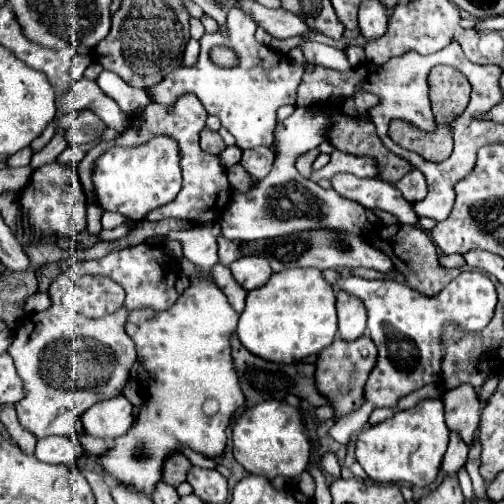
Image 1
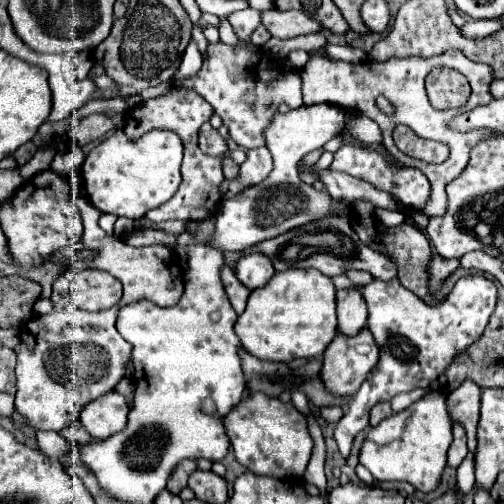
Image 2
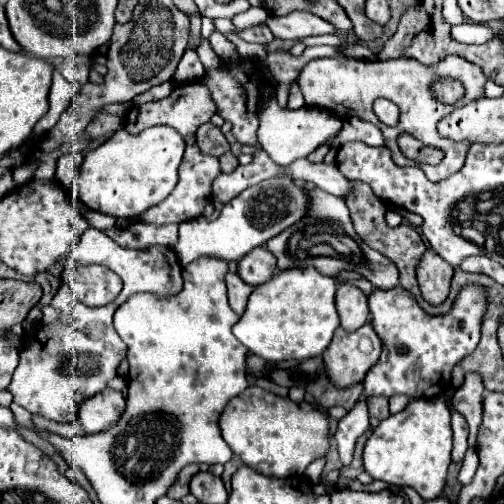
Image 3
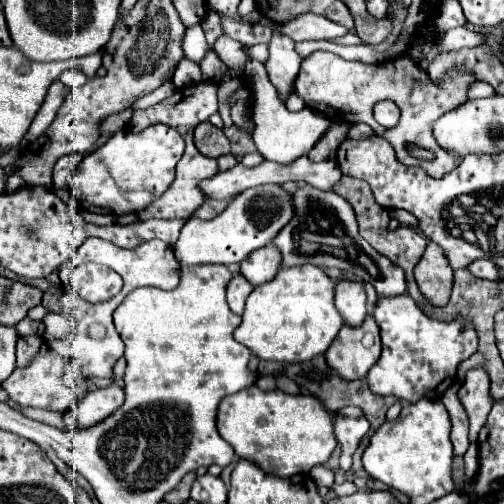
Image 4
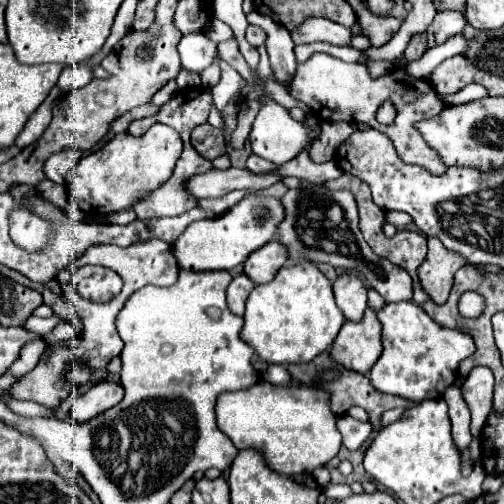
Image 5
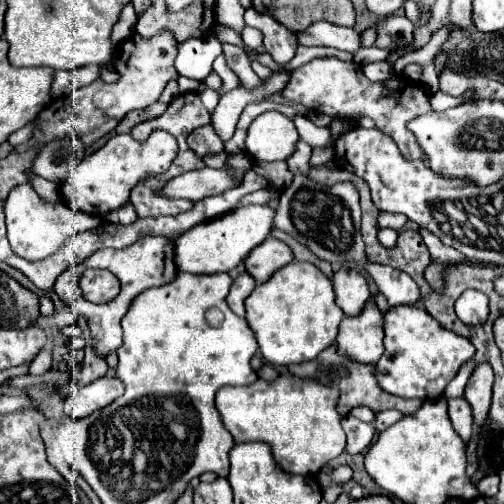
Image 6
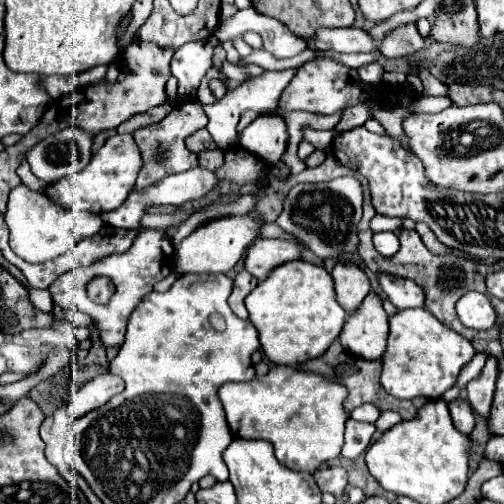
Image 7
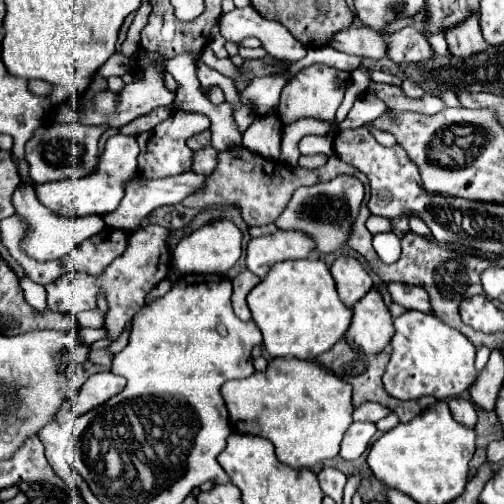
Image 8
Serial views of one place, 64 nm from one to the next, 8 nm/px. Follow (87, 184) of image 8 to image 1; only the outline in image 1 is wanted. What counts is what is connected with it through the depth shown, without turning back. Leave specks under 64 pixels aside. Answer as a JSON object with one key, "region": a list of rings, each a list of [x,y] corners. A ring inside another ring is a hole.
{"region":[[[156,136],[138,148],[110,148],[96,162],[92,180],[104,210],[120,212],[130,220],[144,220],[150,210],[168,204],[180,192],[178,146],[168,136]]]}

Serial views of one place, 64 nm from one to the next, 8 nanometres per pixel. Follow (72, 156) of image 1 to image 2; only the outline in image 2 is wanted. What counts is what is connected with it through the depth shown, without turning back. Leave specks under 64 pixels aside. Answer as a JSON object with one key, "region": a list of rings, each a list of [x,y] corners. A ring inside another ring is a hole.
{"region":[[[78,146],[68,148],[64,154],[56,154],[54,162],[52,162],[52,170],[60,172],[60,174],[76,174],[76,170],[80,170],[82,162],[84,162],[84,154]]]}

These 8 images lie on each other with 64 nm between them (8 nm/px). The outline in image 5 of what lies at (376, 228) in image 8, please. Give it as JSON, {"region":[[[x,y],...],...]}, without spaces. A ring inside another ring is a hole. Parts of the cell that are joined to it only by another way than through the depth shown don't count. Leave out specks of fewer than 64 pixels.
{"region":[[[392,210],[392,212],[386,212],[386,218],[388,218],[388,222],[390,222],[390,224],[394,224],[396,228],[404,228],[404,226],[412,224],[412,216],[410,216],[410,214],[396,212],[396,210]]]}

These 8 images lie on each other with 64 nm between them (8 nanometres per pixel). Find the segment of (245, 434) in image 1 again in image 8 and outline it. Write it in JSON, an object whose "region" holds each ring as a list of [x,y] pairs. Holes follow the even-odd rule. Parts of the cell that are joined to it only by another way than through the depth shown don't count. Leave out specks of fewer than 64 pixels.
{"region":[[[270,360],[264,372],[254,372],[242,380],[230,380],[220,392],[226,402],[232,428],[240,434],[270,440],[276,448],[278,460],[290,468],[312,468],[322,460],[338,456],[342,436],[348,424],[352,424],[352,386],[310,360]]]}

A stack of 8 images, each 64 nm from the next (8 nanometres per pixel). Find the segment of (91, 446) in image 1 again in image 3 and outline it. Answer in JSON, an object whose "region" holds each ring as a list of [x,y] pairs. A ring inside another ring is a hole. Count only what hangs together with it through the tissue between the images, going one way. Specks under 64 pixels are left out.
{"region":[[[32,416],[32,420],[34,420],[36,426],[44,426],[46,430],[50,430],[54,434],[60,434],[60,436],[66,436],[66,438],[84,436],[84,430],[82,430],[82,426],[80,426],[78,420],[76,422],[70,422],[70,424],[52,424],[52,422],[48,422],[44,418],[38,418],[38,416]]]}

